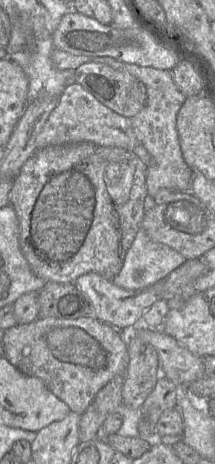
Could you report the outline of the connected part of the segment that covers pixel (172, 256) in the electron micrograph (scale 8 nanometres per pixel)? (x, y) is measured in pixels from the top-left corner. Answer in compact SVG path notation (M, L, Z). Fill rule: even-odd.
M140 228L113 283L128 290L150 287L163 280L185 261L187 260L180 253L153 241Z

